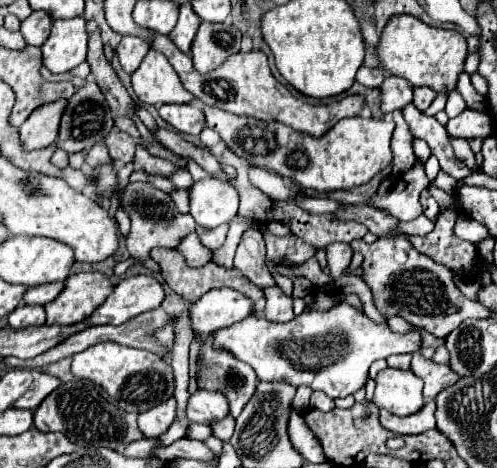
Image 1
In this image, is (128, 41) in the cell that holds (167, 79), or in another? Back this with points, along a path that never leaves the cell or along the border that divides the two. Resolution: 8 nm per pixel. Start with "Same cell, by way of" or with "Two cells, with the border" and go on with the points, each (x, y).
Two cells, with the border (131, 75), (133, 75), (133, 72), (135, 72), (135, 70), (139, 68), (141, 62), (143, 61), (143, 58), (145, 58), (150, 48)

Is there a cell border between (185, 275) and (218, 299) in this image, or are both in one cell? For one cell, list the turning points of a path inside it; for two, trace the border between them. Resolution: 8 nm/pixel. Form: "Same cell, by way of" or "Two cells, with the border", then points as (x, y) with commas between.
Two cells, with the border (191, 303), (204, 296), (207, 292), (212, 291), (212, 289), (222, 287), (233, 288), (233, 290), (238, 290), (246, 296)

